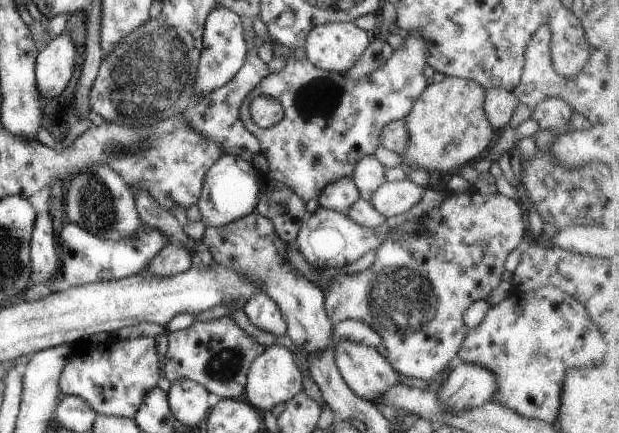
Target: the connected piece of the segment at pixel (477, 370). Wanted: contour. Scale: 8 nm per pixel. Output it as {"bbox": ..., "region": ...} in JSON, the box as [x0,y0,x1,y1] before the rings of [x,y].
{"bbox":[437,362,496,412],"region":[[[463,362],[448,374],[437,393],[442,406],[453,412],[463,412],[491,402],[496,391],[493,372],[480,365]]]}

